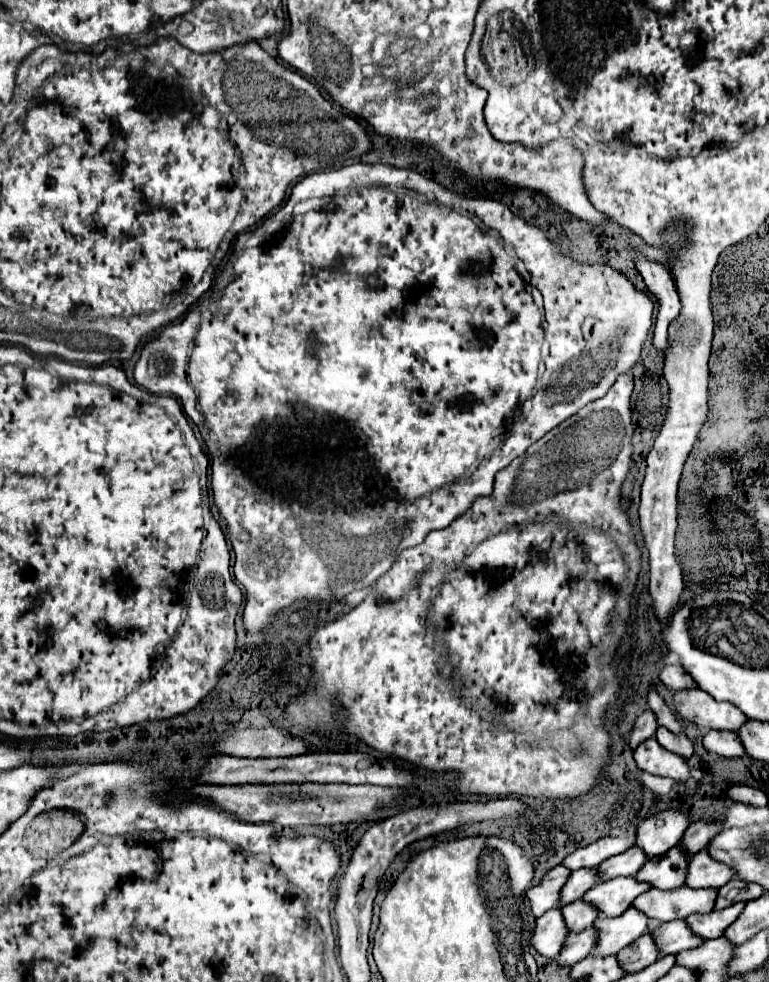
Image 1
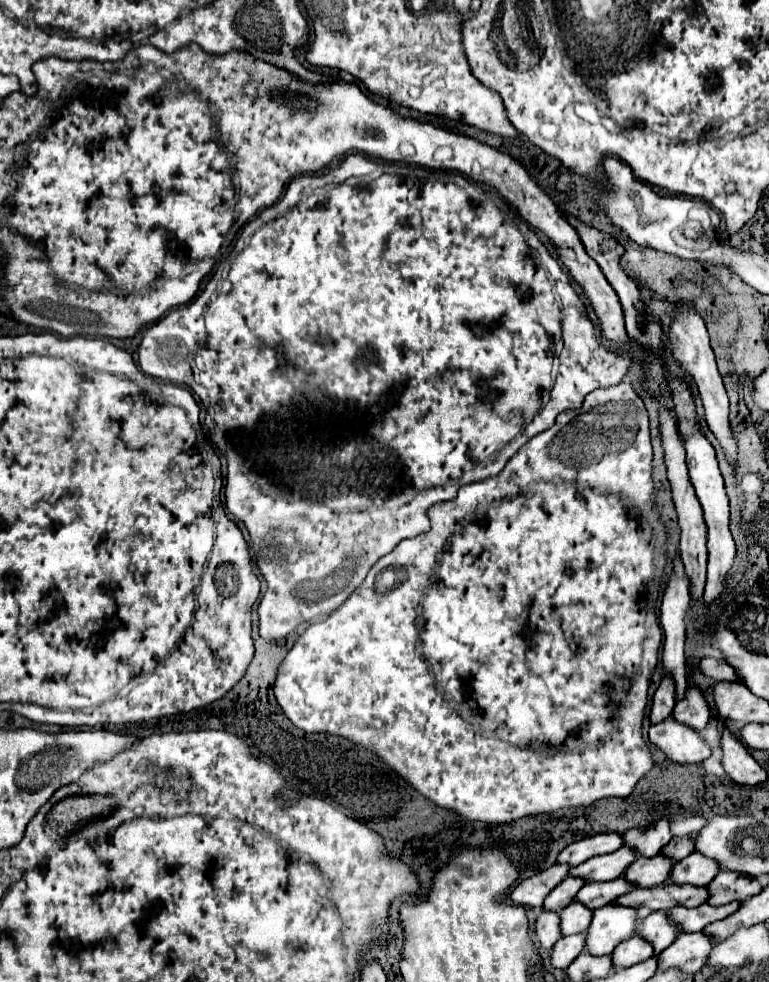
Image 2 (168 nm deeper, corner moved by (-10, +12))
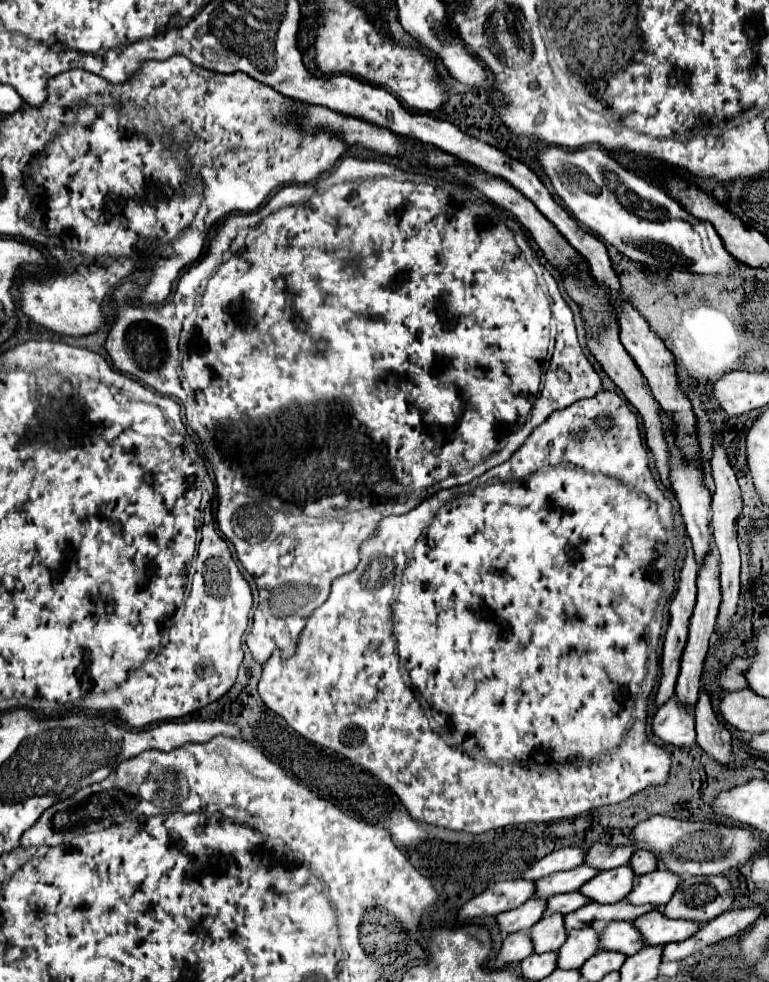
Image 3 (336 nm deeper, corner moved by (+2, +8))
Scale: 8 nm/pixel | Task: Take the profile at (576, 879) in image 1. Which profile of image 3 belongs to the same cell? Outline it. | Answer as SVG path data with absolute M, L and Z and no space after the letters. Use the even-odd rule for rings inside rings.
M530 898L526 900L520 908L508 910L498 914L496 924L502 934L512 934L512 932L528 932L532 924L536 924L546 910L546 900L536 900Z

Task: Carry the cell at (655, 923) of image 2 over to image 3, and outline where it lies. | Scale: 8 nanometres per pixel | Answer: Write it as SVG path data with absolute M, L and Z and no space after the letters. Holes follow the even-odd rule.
M610 922L600 934L600 950L634 954L644 948L644 942L632 922Z

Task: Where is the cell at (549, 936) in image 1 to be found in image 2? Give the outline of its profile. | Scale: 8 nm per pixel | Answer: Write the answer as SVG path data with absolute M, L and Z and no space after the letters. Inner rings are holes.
M542 912L536 920L536 938L544 950L552 950L554 942L562 938L560 916L556 912Z

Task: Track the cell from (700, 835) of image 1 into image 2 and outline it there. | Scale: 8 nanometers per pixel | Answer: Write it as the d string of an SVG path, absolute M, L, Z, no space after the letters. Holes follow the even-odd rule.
M686 834L686 836L676 836L670 840L670 844L666 848L662 848L662 854L674 858L674 860L682 860L684 856L694 852L694 834Z

